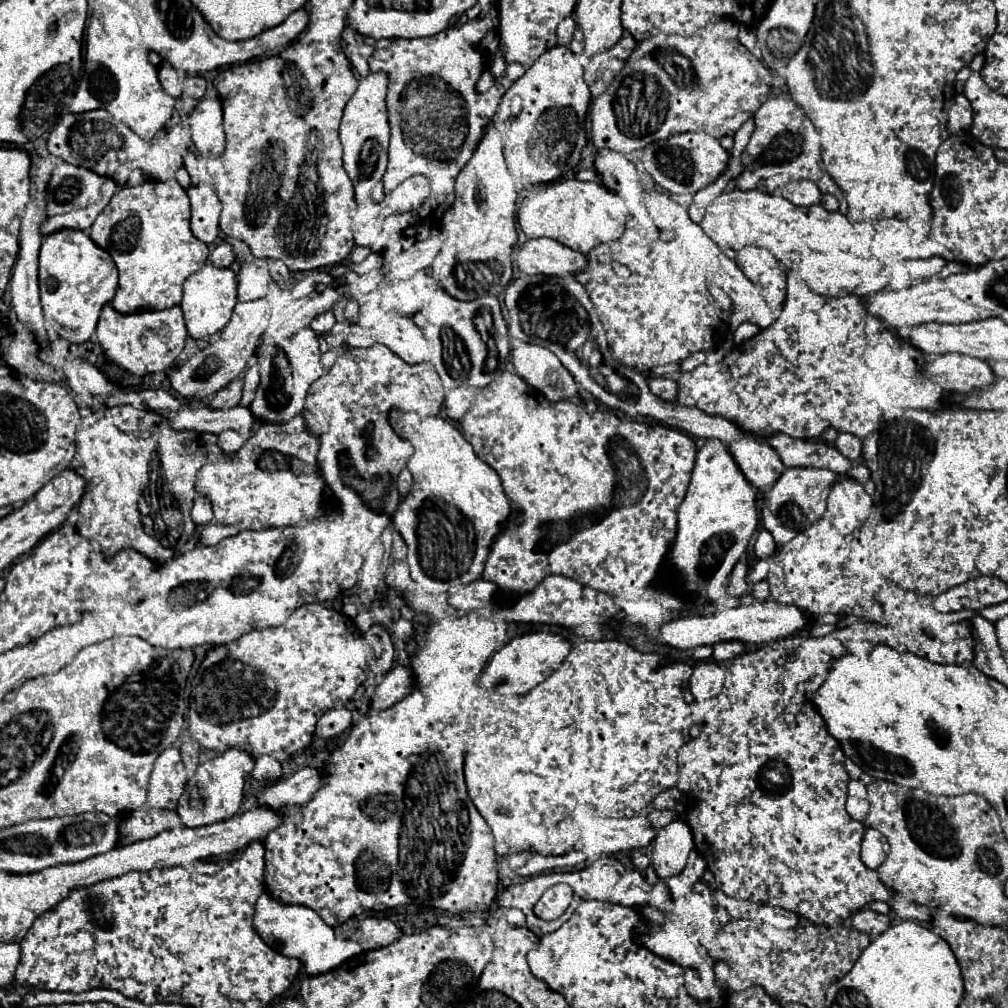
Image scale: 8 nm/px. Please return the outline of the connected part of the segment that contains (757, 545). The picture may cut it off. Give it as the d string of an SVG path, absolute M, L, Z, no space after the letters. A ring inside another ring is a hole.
M760 531L760 533L754 537L754 553L756 553L760 559L770 559L774 551L776 551L776 541L772 539L772 535L770 535L768 531Z

